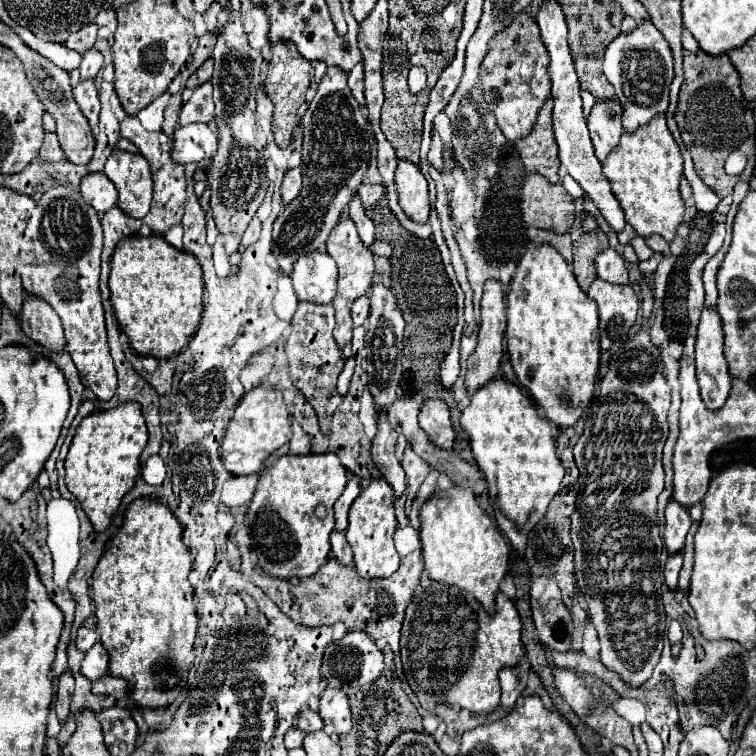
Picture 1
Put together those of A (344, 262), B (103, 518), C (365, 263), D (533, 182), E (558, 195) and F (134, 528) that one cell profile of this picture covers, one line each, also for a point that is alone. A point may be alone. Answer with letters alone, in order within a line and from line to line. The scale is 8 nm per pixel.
A C
B
D E
F

